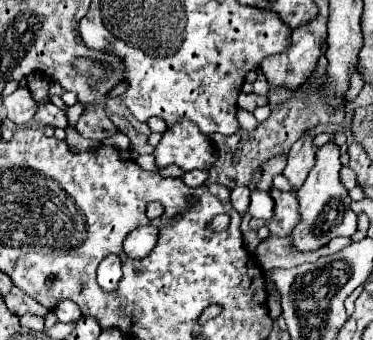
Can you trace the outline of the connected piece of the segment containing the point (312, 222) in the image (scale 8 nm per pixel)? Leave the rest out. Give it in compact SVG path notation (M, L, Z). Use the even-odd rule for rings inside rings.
M331 138L325 146L317 150L315 166L309 172L305 184L301 186L301 192L297 192L299 210L301 210L301 222L297 224L297 230L293 232L293 244L299 250L317 250L325 246L331 238L337 236L353 236L357 232L357 214L351 210L351 198L349 192L339 182L339 146Z

